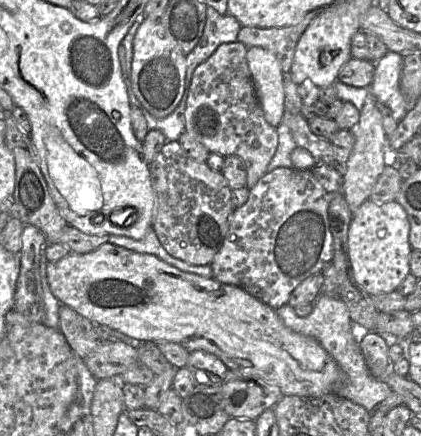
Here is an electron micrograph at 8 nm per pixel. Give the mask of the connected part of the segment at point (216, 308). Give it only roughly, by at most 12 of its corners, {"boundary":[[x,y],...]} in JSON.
{"boundary":[[107,242],[53,295],[138,341],[217,356],[284,396],[336,391],[314,338],[237,286]]}

